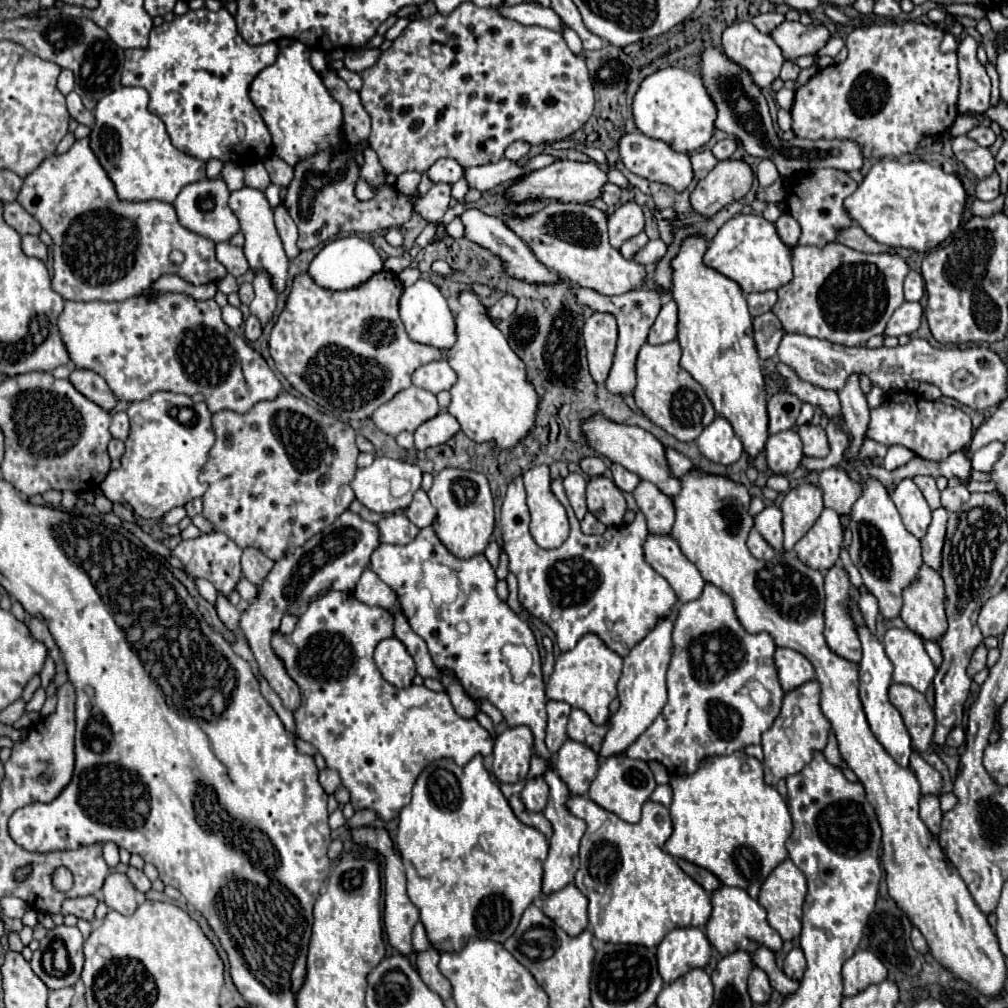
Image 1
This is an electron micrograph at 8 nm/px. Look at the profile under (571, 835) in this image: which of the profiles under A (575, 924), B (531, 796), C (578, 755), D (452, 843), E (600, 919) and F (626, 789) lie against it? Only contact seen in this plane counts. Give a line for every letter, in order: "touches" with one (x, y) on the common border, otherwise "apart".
A: touches (558, 889)
B: touches (548, 793)
C: touches (560, 777)
D: touches (542, 867)
E: touches (582, 835)
F: apart

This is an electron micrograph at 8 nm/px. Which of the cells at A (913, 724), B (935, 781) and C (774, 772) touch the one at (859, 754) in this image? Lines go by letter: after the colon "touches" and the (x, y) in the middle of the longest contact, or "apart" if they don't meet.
A: apart
B: touches (917, 780)
C: touches (821, 707)

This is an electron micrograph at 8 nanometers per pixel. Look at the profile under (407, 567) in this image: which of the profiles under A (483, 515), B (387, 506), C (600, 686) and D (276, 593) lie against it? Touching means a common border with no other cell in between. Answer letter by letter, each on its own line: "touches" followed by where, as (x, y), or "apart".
A: touches (449, 550)
B: apart
C: touches (544, 691)
D: touches (372, 553)

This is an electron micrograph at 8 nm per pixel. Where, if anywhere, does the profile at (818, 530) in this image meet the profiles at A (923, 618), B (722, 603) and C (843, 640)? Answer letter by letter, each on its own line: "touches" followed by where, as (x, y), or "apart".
A: apart
B: apart
C: touches (831, 567)

